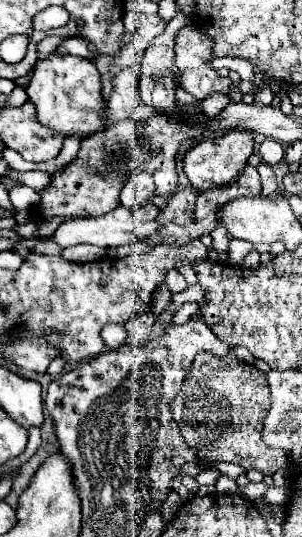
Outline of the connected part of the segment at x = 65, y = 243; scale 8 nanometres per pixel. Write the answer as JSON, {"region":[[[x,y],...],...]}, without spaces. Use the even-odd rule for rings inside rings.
{"region":[[[120,204],[116,210],[112,210],[112,212],[104,214],[104,216],[98,216],[98,218],[92,218],[92,220],[72,220],[68,224],[58,226],[58,230],[54,232],[52,240],[56,240],[62,248],[68,248],[68,246],[80,244],[80,242],[110,248],[110,246],[132,244],[136,240],[148,240],[148,236],[152,236],[154,232],[158,232],[160,226],[162,224],[158,220],[152,220],[152,222],[140,222],[140,220],[136,220],[134,214]]]}

